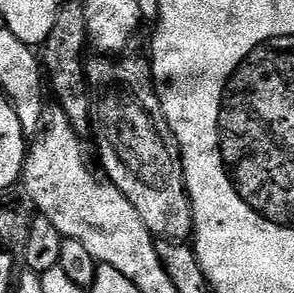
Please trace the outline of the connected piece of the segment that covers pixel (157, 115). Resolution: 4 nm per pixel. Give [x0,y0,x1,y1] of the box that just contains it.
[86,54,194,242]

